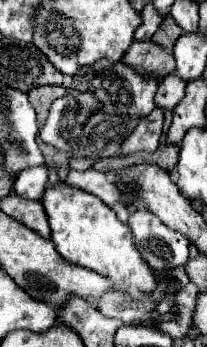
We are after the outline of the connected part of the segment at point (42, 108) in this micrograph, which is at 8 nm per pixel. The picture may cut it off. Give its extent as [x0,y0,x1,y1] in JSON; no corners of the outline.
[28,85,66,125]

